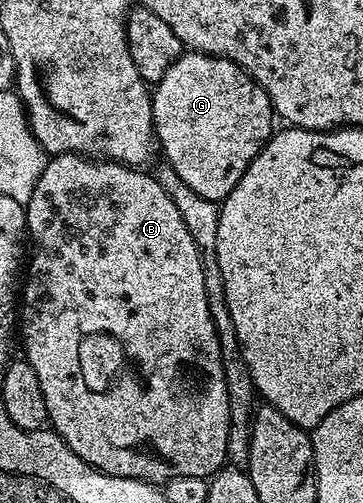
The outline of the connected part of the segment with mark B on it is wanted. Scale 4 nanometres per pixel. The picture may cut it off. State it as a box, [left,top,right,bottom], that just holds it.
[21,154,231,484]

